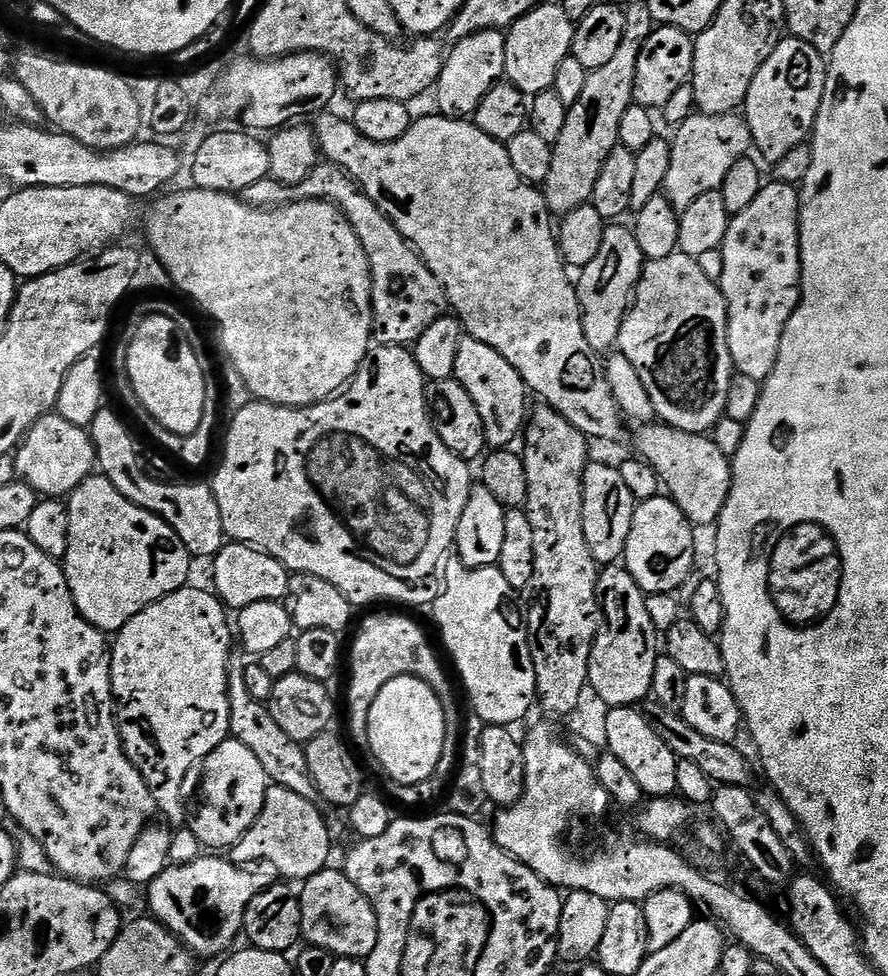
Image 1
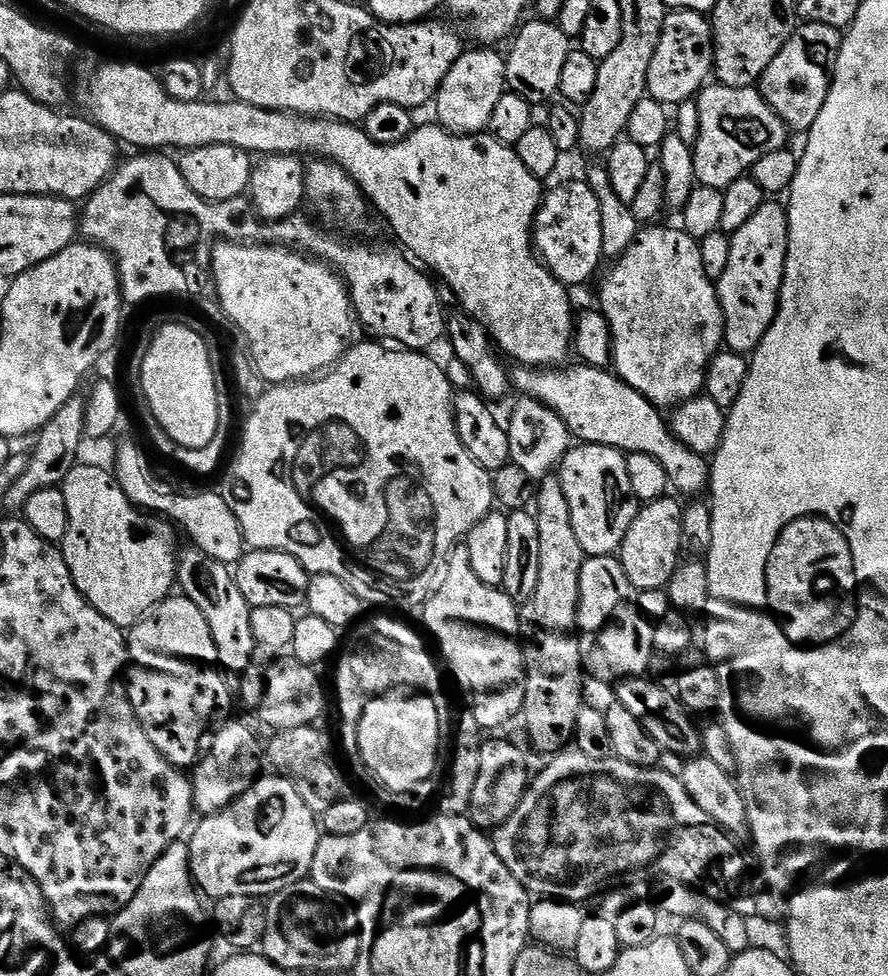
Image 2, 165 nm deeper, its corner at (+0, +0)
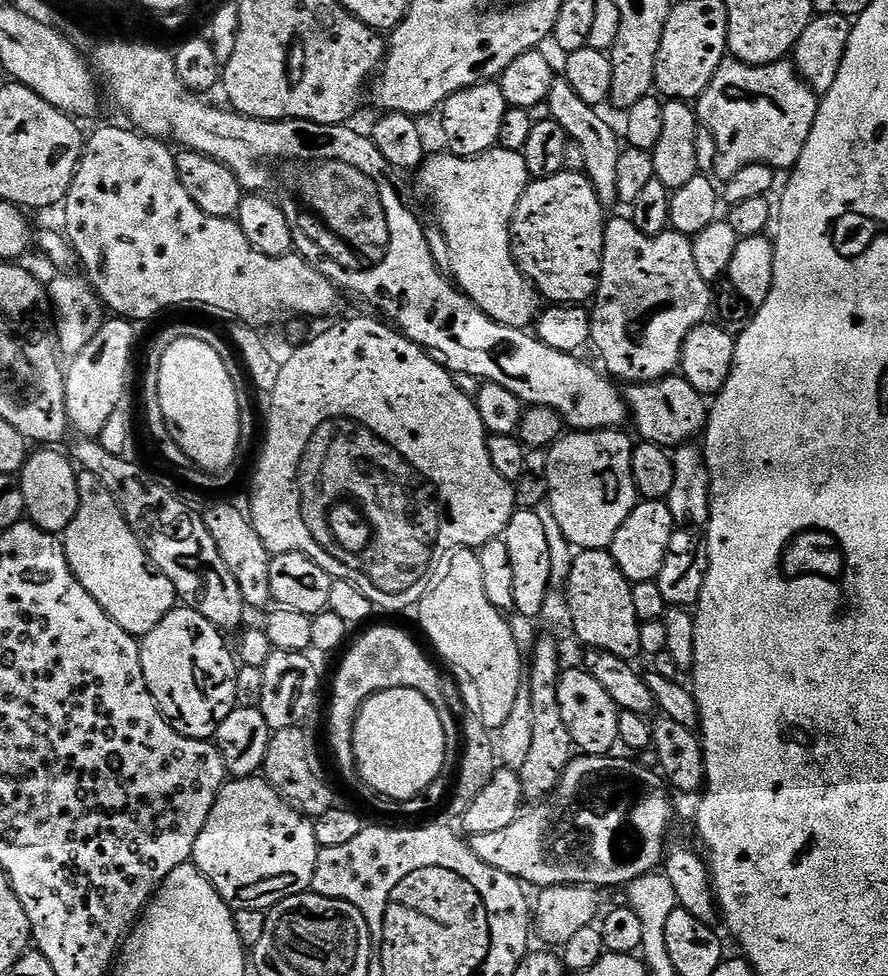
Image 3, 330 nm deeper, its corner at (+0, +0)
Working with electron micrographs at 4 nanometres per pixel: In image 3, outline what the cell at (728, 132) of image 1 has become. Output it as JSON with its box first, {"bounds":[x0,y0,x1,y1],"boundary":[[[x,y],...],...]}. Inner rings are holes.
{"bounds":[698,58,819,178],"boundary":[[[735,58],[725,59],[698,101],[699,119],[706,122],[716,143],[715,175],[727,178],[751,164],[792,169],[806,146],[806,138],[810,138],[819,109],[817,93],[791,63],[744,64]]]}

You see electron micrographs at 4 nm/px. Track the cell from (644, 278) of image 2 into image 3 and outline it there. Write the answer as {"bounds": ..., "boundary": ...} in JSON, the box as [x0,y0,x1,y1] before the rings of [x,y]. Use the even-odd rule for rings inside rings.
{"bounds":[591,219,712,382],"boundary":[[[609,219],[604,225],[604,257],[602,258],[602,270],[600,271],[600,281],[596,287],[594,305],[594,323],[592,325],[591,343],[596,344],[600,351],[600,356],[604,359],[603,367],[607,369],[613,377],[621,376],[627,382],[643,382],[645,380],[660,380],[664,376],[671,376],[679,369],[680,355],[684,350],[686,338],[697,328],[699,324],[705,323],[709,319],[708,311],[712,308],[712,292],[709,281],[698,274],[698,266],[694,266],[694,250],[689,237],[684,236],[681,232],[675,230],[665,230],[659,232],[657,236],[647,236],[642,230],[638,230],[631,219],[624,220]]]}

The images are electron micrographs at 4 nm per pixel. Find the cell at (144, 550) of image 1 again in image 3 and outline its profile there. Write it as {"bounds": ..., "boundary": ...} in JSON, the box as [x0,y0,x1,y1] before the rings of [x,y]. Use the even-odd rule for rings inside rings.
{"bounds":[62,471,178,638],"boundary":[[[81,471],[76,477],[76,490],[78,514],[74,514],[70,526],[62,533],[64,553],[70,570],[90,594],[90,598],[94,598],[94,602],[98,602],[98,606],[102,606],[102,610],[106,610],[106,614],[110,614],[110,618],[118,622],[118,626],[122,626],[122,630],[126,630],[132,636],[142,638],[150,630],[154,630],[154,626],[162,622],[166,614],[170,614],[172,609],[177,607],[178,597],[174,582],[166,578],[166,574],[152,563],[146,550],[135,536],[134,530],[127,524],[119,504],[107,492],[106,486],[99,478],[90,472]]]}

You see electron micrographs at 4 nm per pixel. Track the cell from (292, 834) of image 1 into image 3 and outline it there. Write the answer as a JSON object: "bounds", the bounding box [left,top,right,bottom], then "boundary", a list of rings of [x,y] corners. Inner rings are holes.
{"bounds":[191,775,321,910],"boundary":[[[259,775],[232,778],[221,788],[198,842],[194,842],[191,863],[218,890],[229,908],[235,910],[265,910],[291,896],[309,891],[314,878],[314,866],[321,847],[316,842],[314,823],[304,813],[296,811],[272,785]]]}

